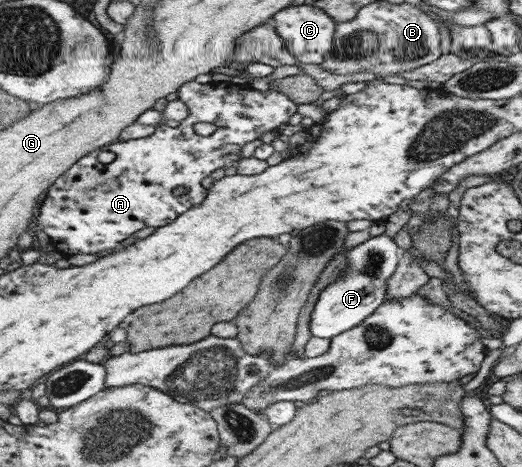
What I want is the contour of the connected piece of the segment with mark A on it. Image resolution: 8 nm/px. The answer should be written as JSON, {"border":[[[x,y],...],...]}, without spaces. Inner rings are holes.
{"border":[[[194,80],[182,85],[177,92],[178,99],[184,101],[184,103],[189,107],[189,112],[191,115],[185,119],[185,121],[181,122],[178,127],[169,127],[169,125],[161,125],[161,127],[157,128],[156,133],[153,133],[150,137],[143,139],[133,139],[133,140],[121,140],[120,142],[113,143],[111,145],[103,146],[100,149],[92,151],[86,157],[83,157],[74,167],[71,167],[71,170],[68,170],[66,174],[62,176],[62,178],[58,178],[53,186],[47,190],[47,199],[44,199],[42,210],[39,214],[39,219],[37,219],[37,228],[41,229],[45,234],[47,234],[51,241],[52,246],[55,250],[61,252],[64,257],[68,257],[71,255],[79,255],[79,253],[101,253],[101,251],[115,251],[120,249],[121,241],[125,241],[125,239],[129,239],[133,233],[137,233],[137,231],[141,231],[141,229],[145,229],[145,227],[154,227],[160,228],[170,223],[173,223],[175,219],[177,219],[181,214],[185,214],[186,211],[193,209],[201,205],[206,201],[206,197],[209,192],[201,185],[201,181],[205,179],[205,177],[211,178],[211,173],[215,173],[217,169],[229,169],[229,167],[238,166],[241,162],[243,155],[243,147],[247,145],[247,143],[251,143],[251,141],[259,140],[260,137],[263,137],[265,133],[274,132],[281,125],[285,125],[289,123],[289,119],[297,113],[297,103],[294,100],[291,100],[289,96],[285,95],[285,92],[275,91],[273,88],[267,91],[261,91],[255,89],[253,87],[247,87],[246,85],[232,84],[227,82],[209,82],[206,84],[197,83]],[[197,123],[210,123],[217,126],[217,129],[207,137],[201,137],[201,135],[197,135],[195,133],[195,125]],[[100,151],[112,151],[116,158],[105,165],[105,163],[99,163],[99,152]],[[177,187],[188,187],[189,191],[183,196],[175,196],[173,195],[173,191],[177,189]]]}

